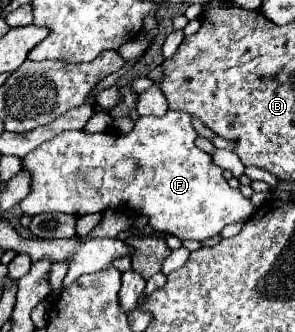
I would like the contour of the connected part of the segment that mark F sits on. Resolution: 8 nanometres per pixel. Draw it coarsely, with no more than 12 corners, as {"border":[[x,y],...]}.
{"border":[[190,115],[60,133],[22,159],[28,217],[122,205],[180,239],[256,207]]}

